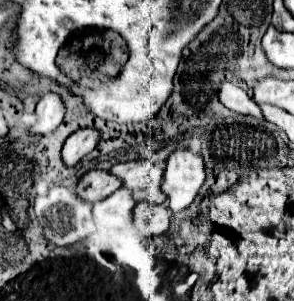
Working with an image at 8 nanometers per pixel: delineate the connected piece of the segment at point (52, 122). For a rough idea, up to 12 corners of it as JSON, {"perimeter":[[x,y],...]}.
{"perimeter":[[42,95],[36,105],[38,121],[28,131],[48,135],[62,123],[62,99]]}

